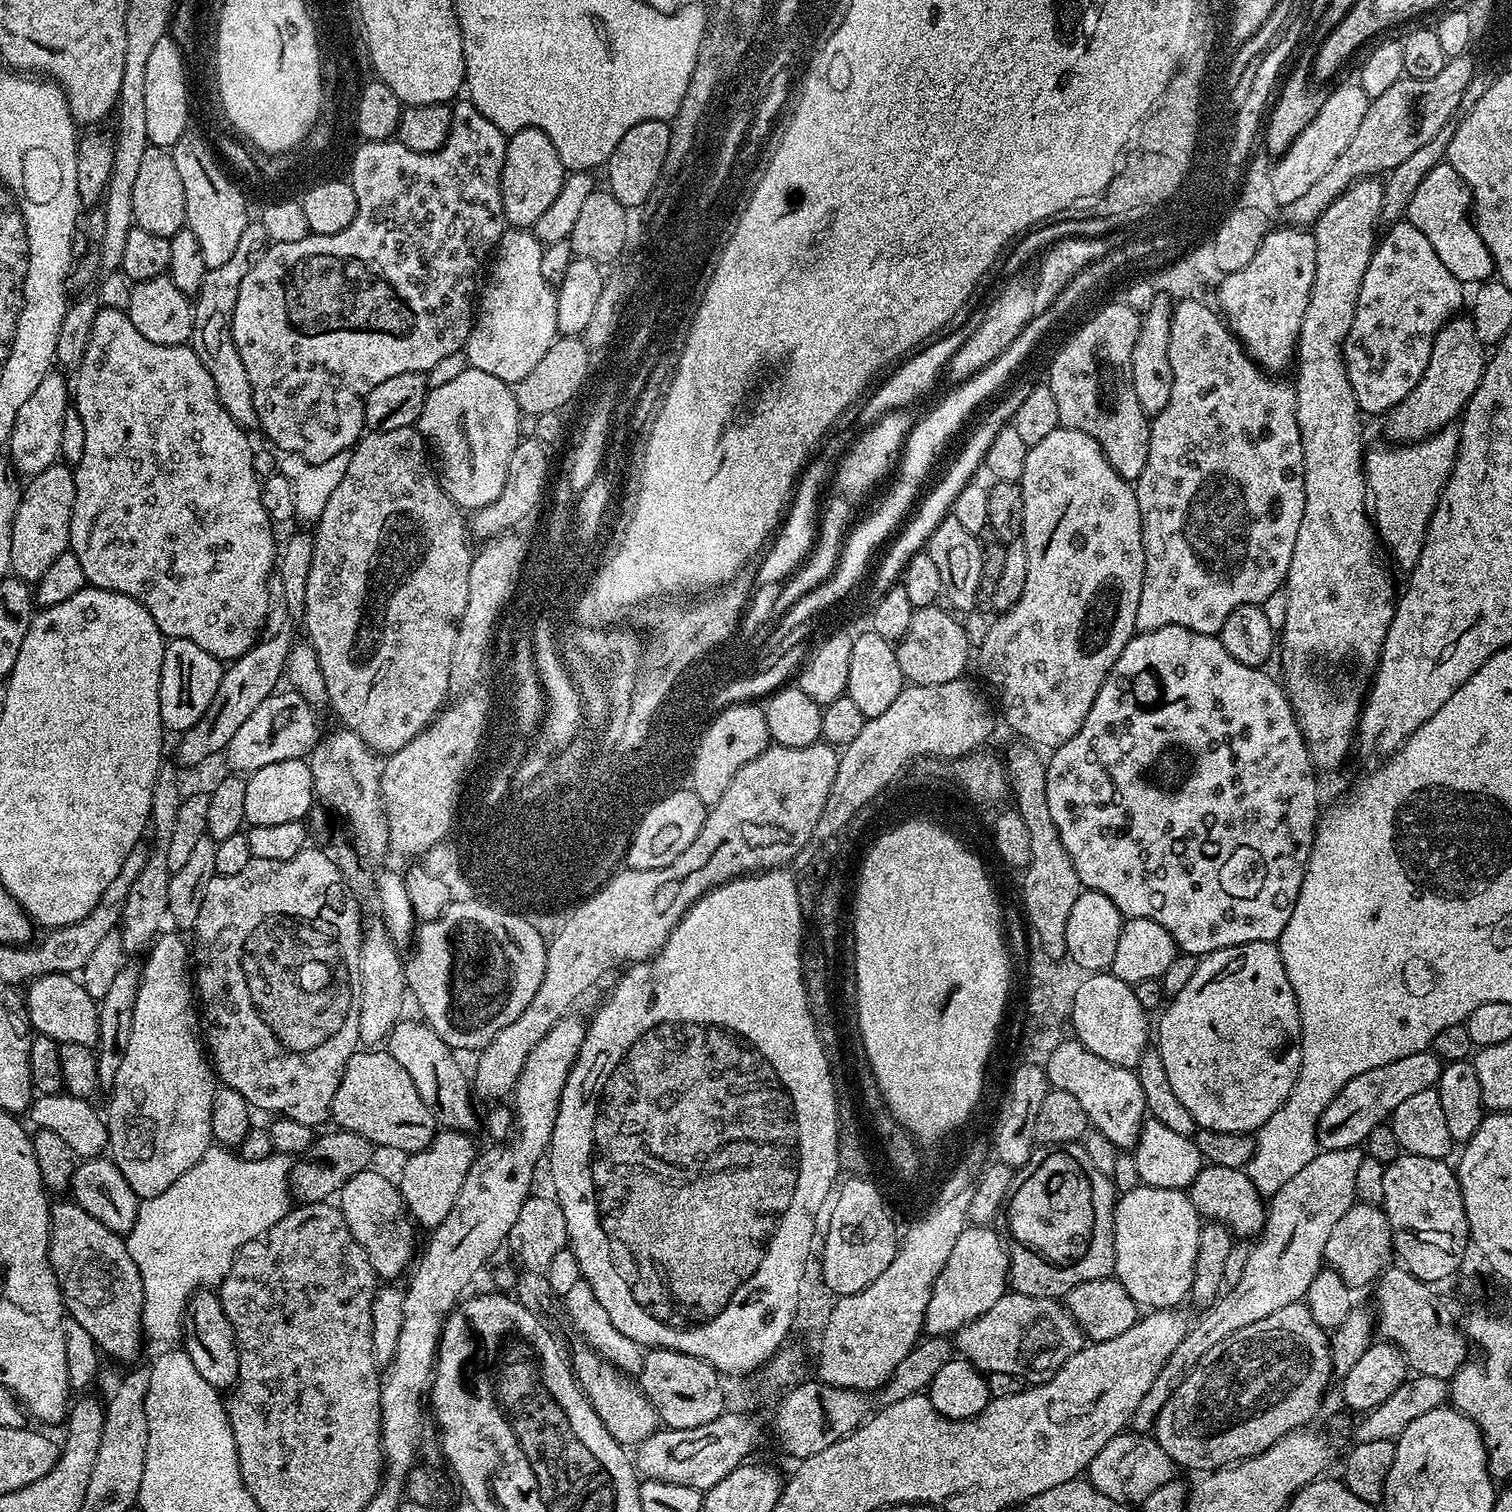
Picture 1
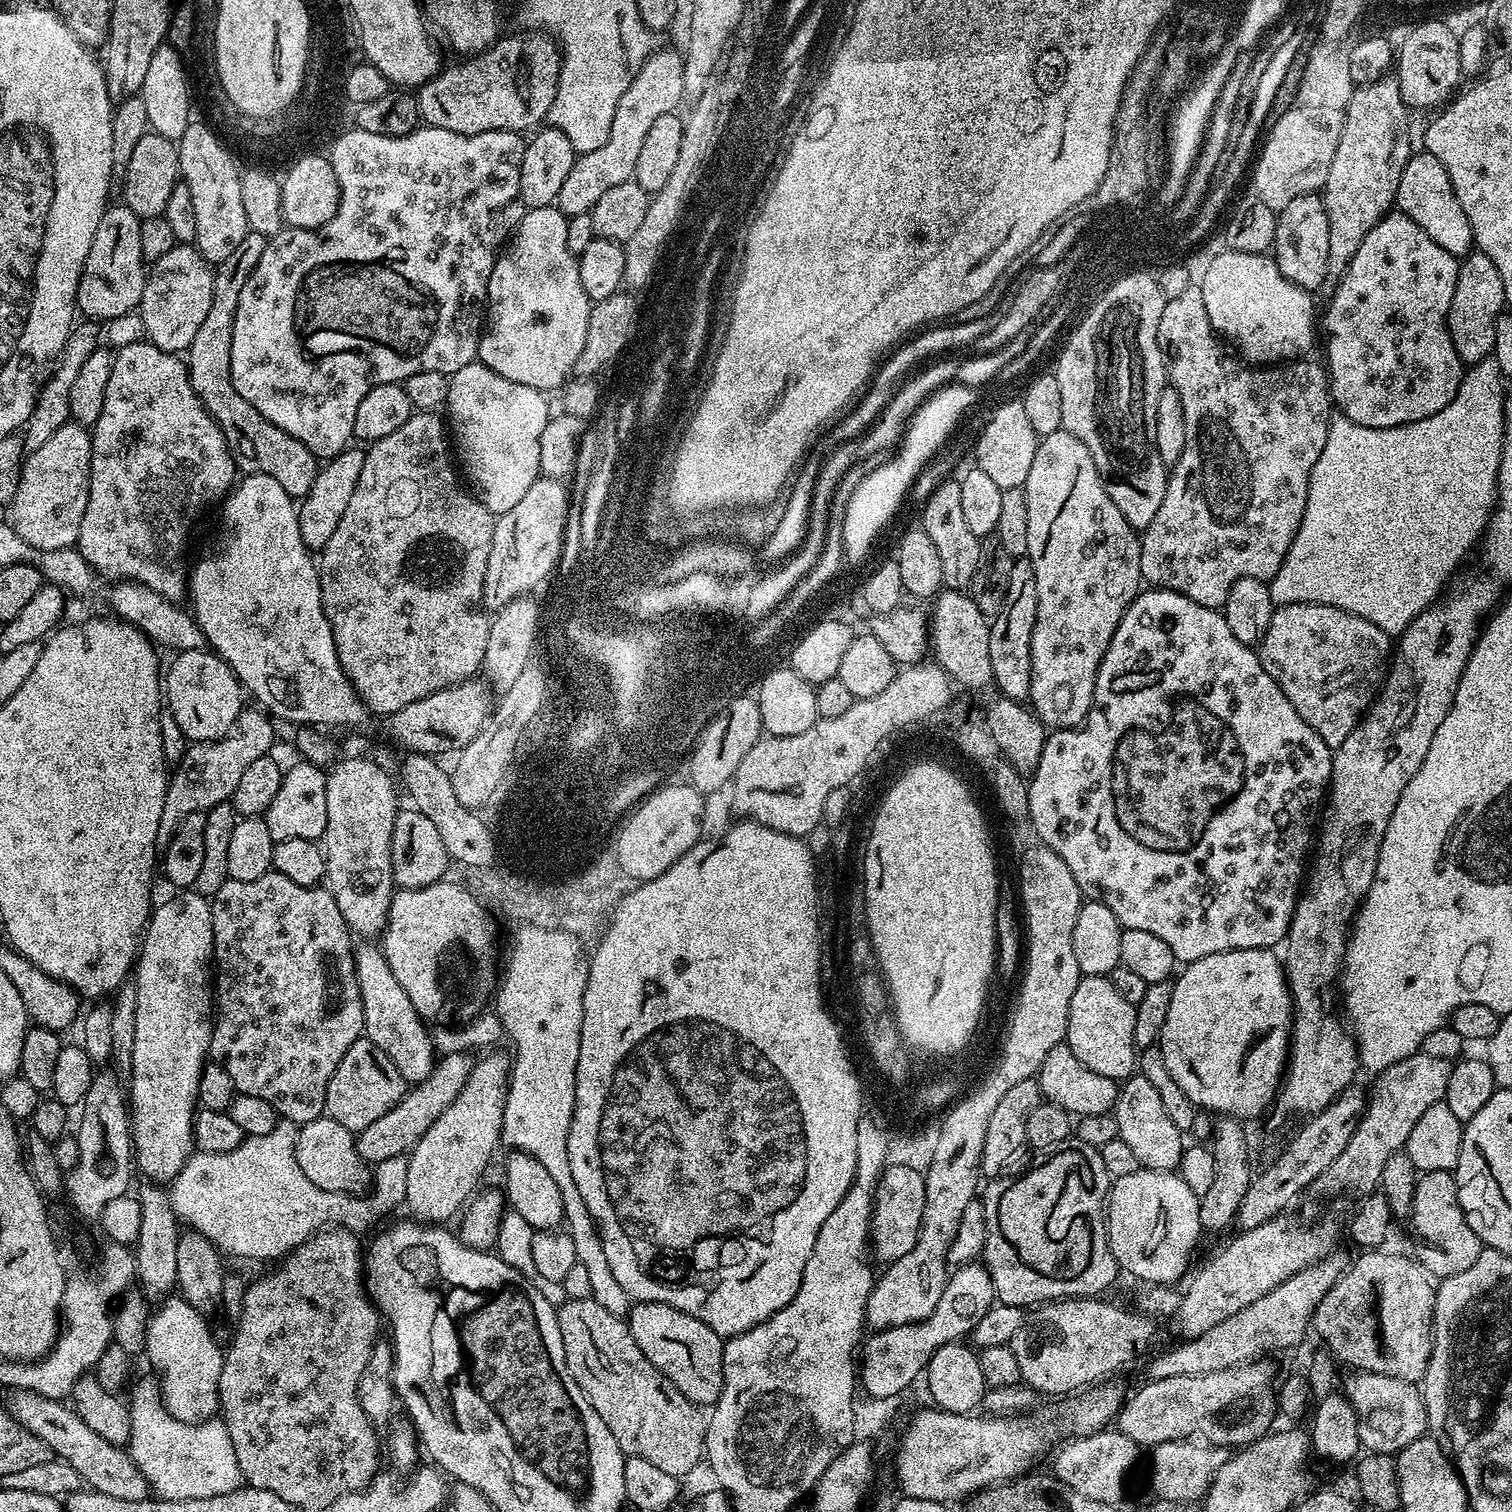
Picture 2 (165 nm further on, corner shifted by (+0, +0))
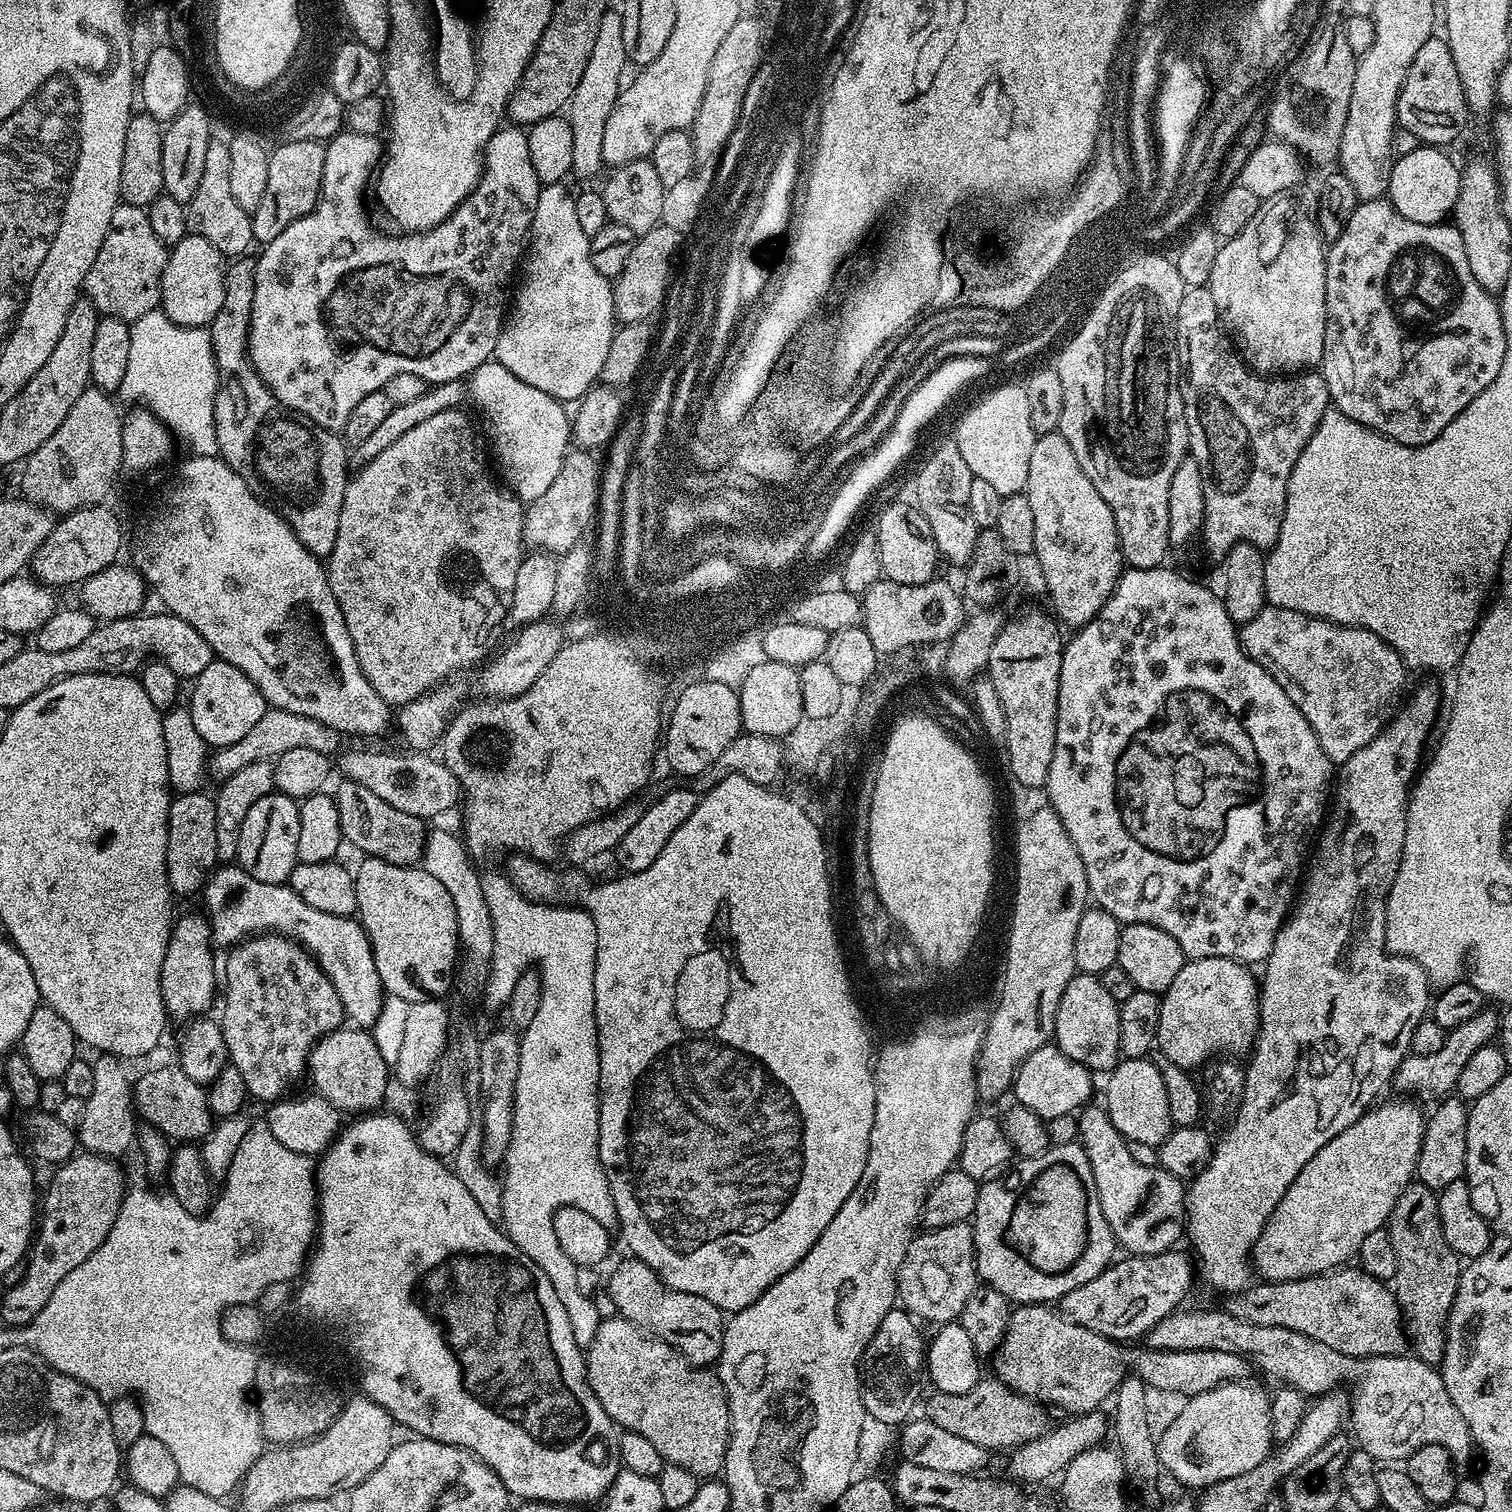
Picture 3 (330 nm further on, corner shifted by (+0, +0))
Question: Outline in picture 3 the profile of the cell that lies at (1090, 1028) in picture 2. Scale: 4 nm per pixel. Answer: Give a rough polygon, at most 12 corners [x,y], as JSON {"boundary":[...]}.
{"boundary":[[1077,974],[1058,1002],[1054,1043],[1107,1074],[1120,1054],[1120,1005]]}

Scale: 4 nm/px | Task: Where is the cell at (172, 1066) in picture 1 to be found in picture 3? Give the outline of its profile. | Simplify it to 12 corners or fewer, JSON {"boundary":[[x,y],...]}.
{"boundary":[[207,915],[173,923],[160,985],[164,1011],[203,1017],[218,996]]}

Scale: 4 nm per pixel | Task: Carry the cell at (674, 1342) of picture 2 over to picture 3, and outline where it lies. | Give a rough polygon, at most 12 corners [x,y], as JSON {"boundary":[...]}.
{"boundary":[[646,1262],[608,1276],[617,1313],[697,1366],[719,1361],[725,1313]]}

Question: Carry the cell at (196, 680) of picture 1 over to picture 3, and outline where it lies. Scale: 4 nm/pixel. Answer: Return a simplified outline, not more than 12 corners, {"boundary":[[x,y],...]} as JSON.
{"boundary":[[230,662],[194,677],[190,711],[213,749],[237,744],[270,707]]}

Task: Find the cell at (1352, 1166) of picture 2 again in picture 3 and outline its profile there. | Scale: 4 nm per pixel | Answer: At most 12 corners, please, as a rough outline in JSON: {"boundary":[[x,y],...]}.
{"boundary":[[1481,1008],[1451,1029],[1438,1054],[1405,1056],[1397,1093],[1447,1097],[1470,1054],[1497,1039],[1500,1016]]}

